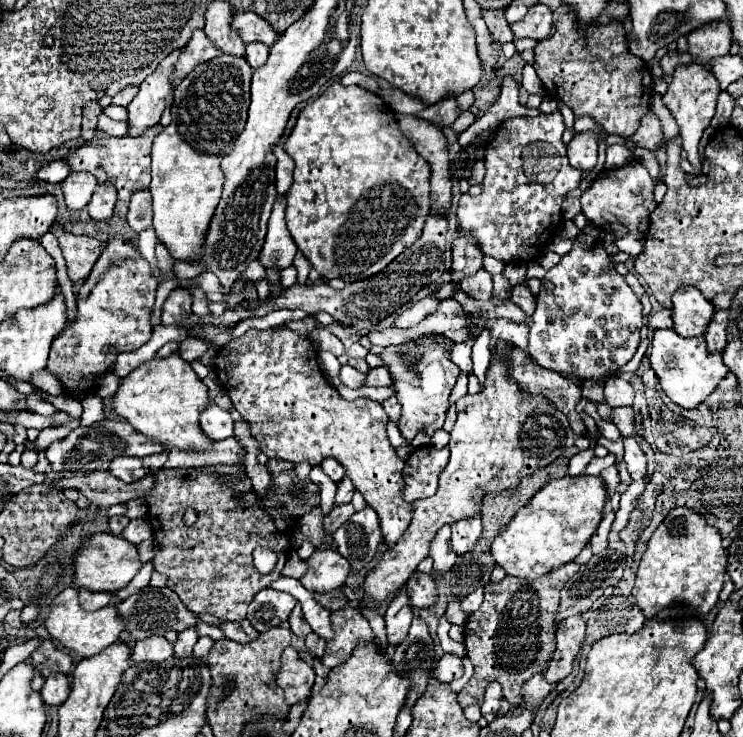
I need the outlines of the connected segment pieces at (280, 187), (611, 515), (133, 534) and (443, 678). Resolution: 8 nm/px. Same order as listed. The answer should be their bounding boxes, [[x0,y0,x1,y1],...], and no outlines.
[[272,144,294,196],[592,512,616,554],[122,518,152,544],[434,654,462,682]]

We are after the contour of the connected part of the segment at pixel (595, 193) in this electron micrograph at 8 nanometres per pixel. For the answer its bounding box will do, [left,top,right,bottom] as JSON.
[582,160,658,238]

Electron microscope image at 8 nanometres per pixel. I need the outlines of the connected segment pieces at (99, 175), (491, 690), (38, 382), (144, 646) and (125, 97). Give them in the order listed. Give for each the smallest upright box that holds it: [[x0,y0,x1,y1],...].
[[64,124,164,218],[482,682,502,716],[32,370,62,396],[132,636,172,662],[112,86,138,106]]

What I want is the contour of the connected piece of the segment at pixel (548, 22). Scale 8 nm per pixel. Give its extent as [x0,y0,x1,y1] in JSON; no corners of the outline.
[512,4,552,40]

